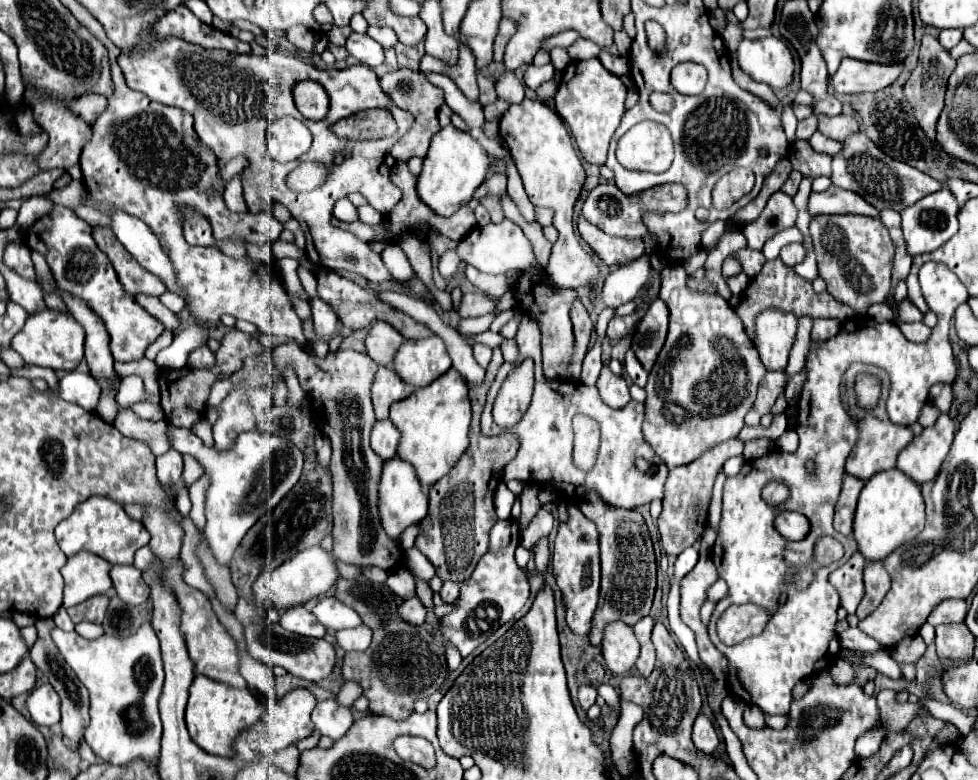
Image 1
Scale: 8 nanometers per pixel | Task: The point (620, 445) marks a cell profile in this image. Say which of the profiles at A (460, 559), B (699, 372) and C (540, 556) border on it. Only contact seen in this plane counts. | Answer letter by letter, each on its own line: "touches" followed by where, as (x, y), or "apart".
A: touches (515, 454)
B: touches (647, 440)
C: apart

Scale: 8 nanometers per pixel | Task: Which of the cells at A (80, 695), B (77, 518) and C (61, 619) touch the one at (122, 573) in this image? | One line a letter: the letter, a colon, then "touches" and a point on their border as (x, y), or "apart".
A: apart
B: touches (122, 563)
C: apart

